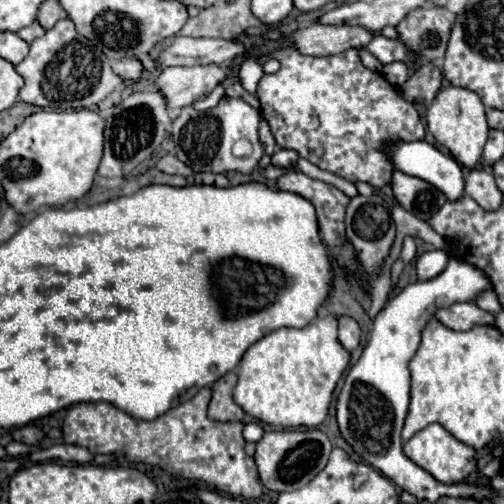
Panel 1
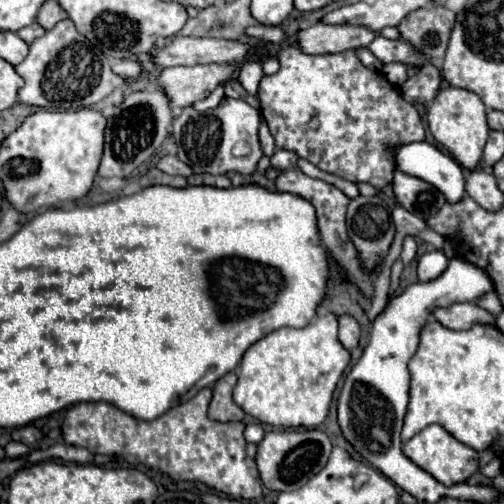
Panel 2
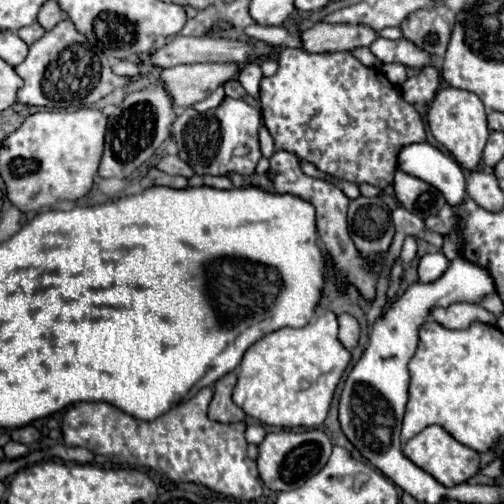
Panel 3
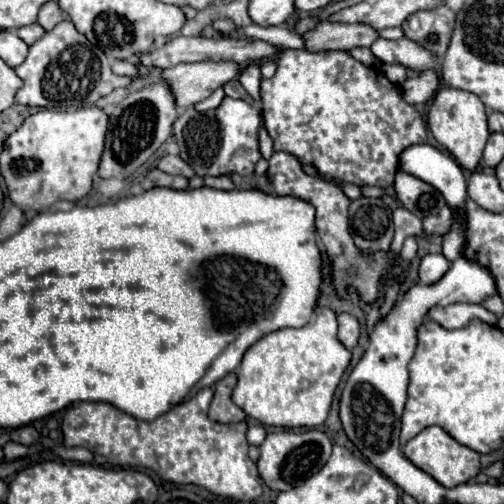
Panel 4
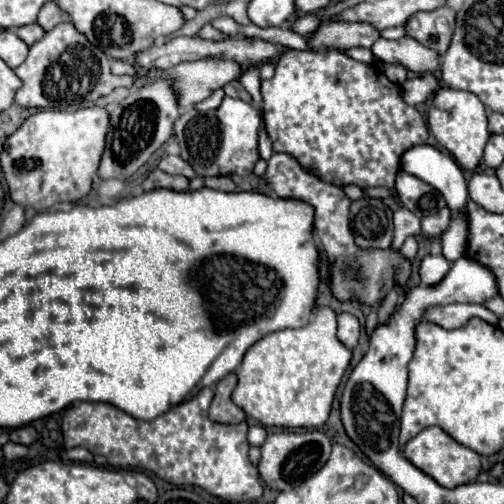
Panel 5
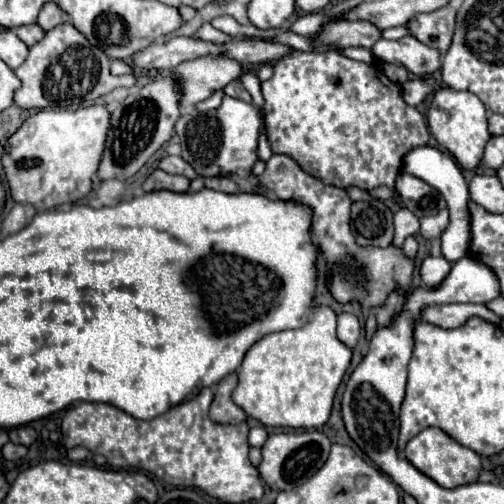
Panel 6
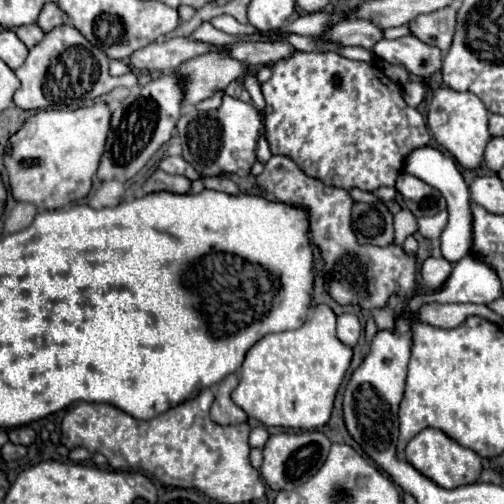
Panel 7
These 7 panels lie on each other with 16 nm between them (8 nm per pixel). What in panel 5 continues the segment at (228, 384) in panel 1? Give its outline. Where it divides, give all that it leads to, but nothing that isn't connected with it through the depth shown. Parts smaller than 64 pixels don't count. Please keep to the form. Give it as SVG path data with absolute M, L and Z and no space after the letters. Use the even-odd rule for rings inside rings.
M228 374L224 380L220 380L216 384L216 394L214 394L214 400L212 400L210 412L208 412L210 420L220 422L220 424L238 424L246 418L244 410L238 408L230 398L236 382L238 382L236 374Z

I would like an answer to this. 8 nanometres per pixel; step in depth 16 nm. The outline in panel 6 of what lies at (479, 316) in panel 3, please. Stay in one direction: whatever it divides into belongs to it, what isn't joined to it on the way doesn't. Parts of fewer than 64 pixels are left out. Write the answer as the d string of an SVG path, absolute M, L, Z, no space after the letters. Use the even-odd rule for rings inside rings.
M444 304L444 306L428 306L422 312L422 320L436 324L440 328L460 328L468 322L468 318L478 316L490 324L498 324L500 316L488 310L484 304Z

